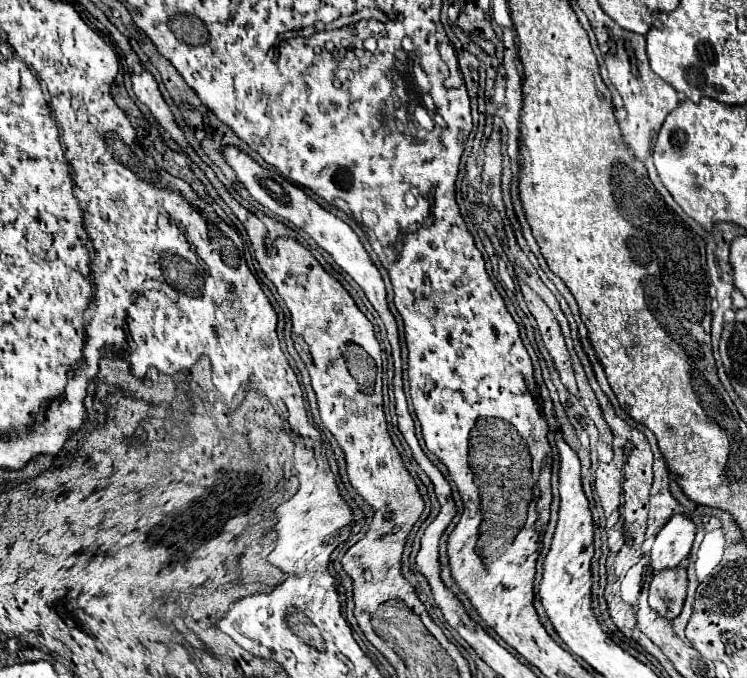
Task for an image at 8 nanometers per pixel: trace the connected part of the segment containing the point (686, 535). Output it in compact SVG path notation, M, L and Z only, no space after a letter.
M674 514L654 538L654 544L650 548L652 568L656 572L664 568L676 568L690 554L694 534L696 524L682 514Z

